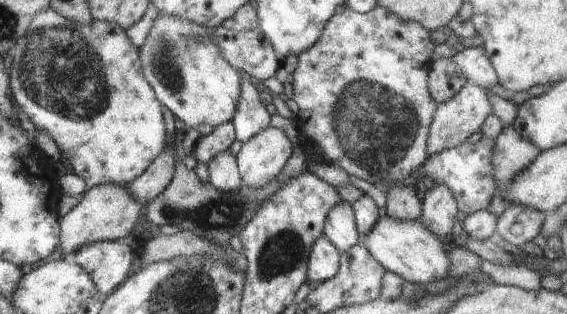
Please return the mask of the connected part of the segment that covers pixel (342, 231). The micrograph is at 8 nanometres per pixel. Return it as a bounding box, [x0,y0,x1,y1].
[324,201,359,253]

